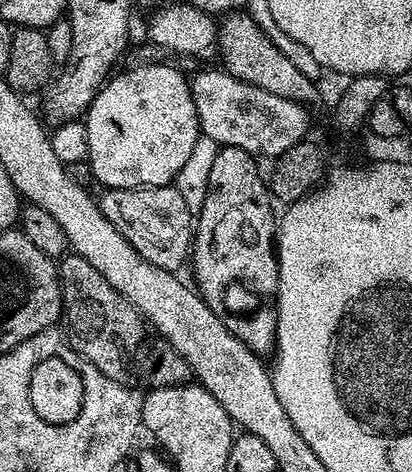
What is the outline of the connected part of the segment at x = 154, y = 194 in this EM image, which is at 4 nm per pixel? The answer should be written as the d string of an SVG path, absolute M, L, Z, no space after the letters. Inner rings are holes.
M172 184L144 185L141 189L105 189L102 194L99 197L99 204L103 215L119 230L123 239L127 239L127 243L131 243L131 247L135 247L135 251L143 255L143 259L147 259L155 267L170 271L180 270L180 265L190 260L195 215L187 207L183 195L179 195L179 191Z

